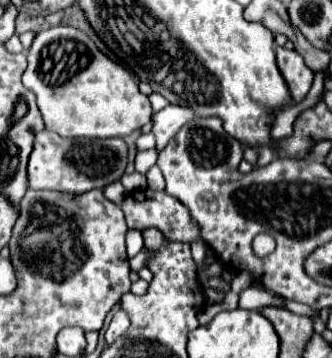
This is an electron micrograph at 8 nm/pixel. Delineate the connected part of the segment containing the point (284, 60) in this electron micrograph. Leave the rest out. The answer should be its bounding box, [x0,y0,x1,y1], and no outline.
[276,47,314,105]

